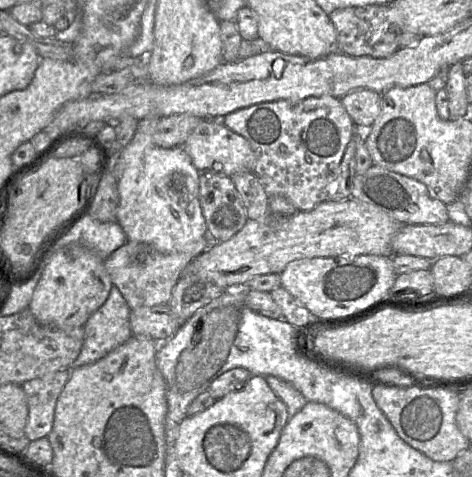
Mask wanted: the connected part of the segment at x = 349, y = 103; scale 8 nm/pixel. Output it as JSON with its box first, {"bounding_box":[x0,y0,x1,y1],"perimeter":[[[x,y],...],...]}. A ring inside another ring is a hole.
{"bounding_box":[341,89,383,130],"perimeter":[[[359,89],[346,94],[341,103],[358,130],[368,130],[382,109],[383,95],[370,90]]]}

